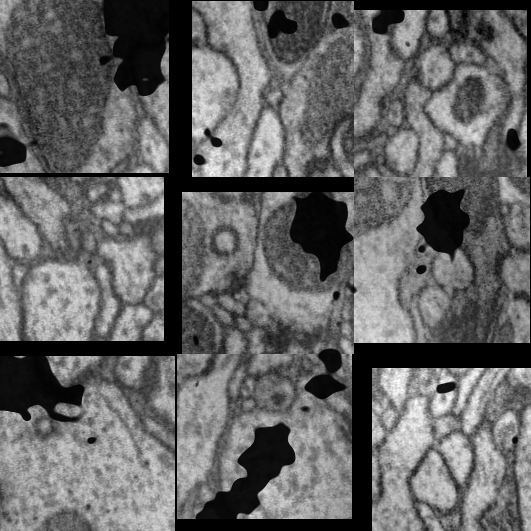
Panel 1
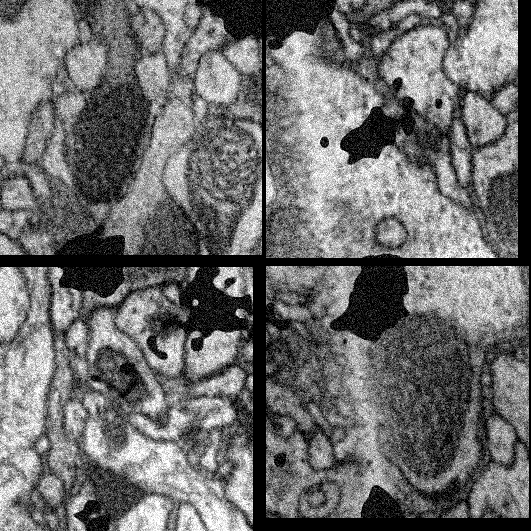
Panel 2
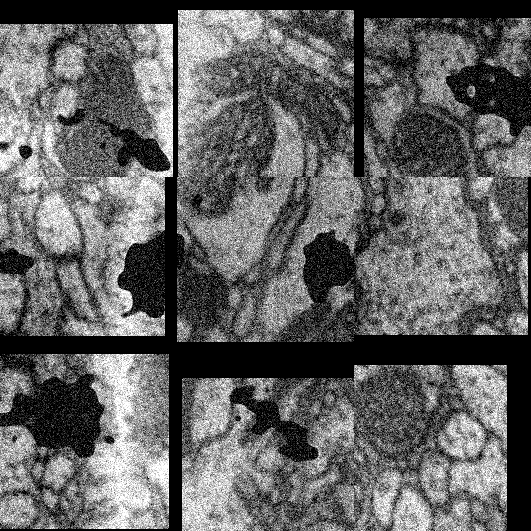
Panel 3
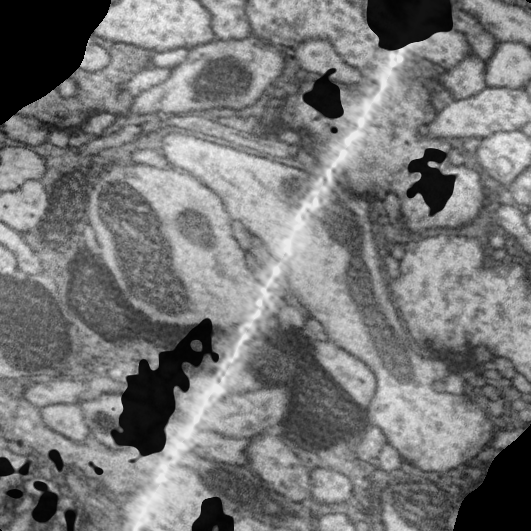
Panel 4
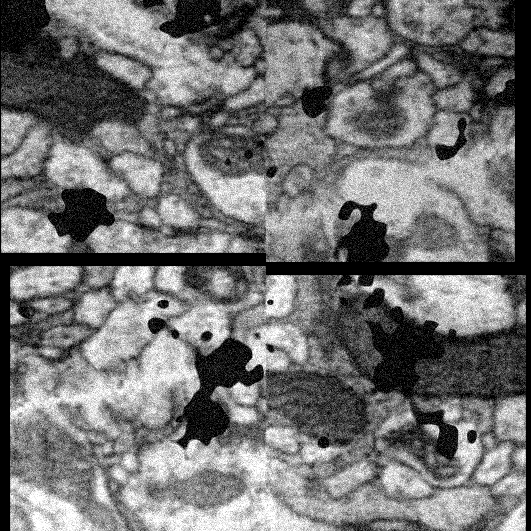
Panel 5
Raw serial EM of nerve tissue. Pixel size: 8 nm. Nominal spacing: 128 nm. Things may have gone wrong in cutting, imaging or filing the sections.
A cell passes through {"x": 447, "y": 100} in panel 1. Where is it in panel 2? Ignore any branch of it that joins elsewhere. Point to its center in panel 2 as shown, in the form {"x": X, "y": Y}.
{"x": 111, "y": 442}

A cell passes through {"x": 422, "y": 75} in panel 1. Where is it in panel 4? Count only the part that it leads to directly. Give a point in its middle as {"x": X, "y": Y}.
{"x": 277, "y": 464}

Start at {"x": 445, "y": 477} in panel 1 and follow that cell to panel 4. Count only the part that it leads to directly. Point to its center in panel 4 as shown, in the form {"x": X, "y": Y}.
{"x": 25, "y": 208}

